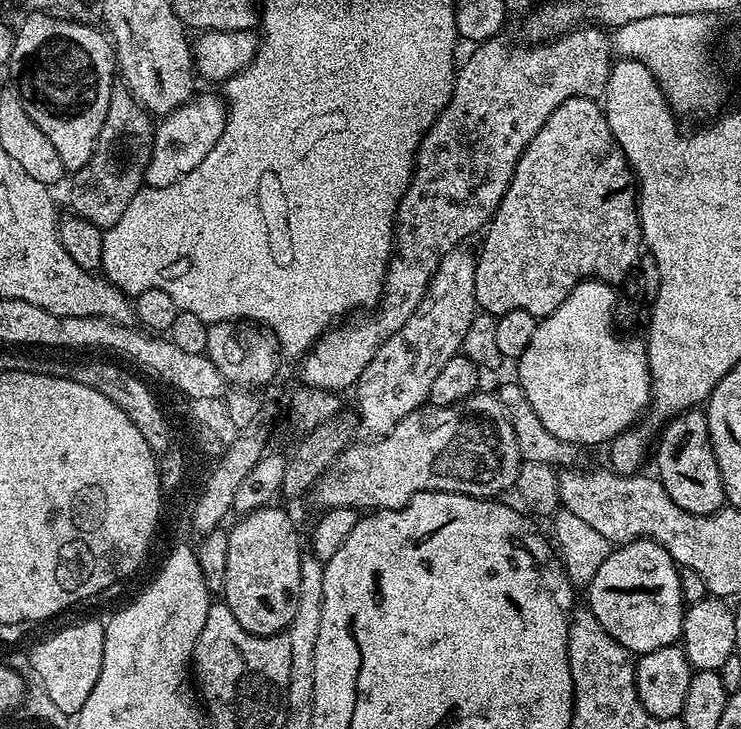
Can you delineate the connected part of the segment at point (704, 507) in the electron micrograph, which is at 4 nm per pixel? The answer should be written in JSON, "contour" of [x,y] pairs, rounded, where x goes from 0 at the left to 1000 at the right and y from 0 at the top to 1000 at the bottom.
{"contour":[[[943,558],[931,560],[908,571],[895,587],[891,610],[885,615],[883,647],[899,678],[904,678],[904,683],[910,683],[910,690],[920,694],[920,700],[943,708],[957,708],[978,695],[977,668],[958,606],[954,569]]]}

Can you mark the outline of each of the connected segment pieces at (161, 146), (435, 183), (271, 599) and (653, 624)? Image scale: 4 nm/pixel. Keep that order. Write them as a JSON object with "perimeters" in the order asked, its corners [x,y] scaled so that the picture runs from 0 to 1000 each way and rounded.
{"perimeters":[[[[260,130],[240,151],[235,151],[228,159],[220,160],[211,170],[211,188],[202,211],[202,228],[197,228],[194,250],[202,258],[223,258],[235,248],[251,240],[300,189],[300,178],[308,171],[308,151],[304,139],[296,130],[270,132]]],[[[779,36],[769,44],[762,44],[758,49],[752,49],[748,58],[723,58],[715,64],[706,66],[702,60],[679,60],[679,53],[665,52],[653,56],[652,60],[641,62],[632,77],[632,84],[622,86],[615,96],[615,111],[610,115],[610,137],[594,152],[594,160],[590,162],[580,173],[580,178],[570,189],[570,195],[561,207],[561,229],[556,233],[556,248],[548,261],[548,266],[543,272],[543,277],[534,289],[534,322],[532,325],[532,350],[525,361],[524,373],[518,379],[518,405],[513,407],[513,416],[501,424],[495,431],[480,431],[474,436],[466,438],[463,442],[455,443],[443,451],[414,483],[410,484],[405,499],[405,516],[412,528],[417,532],[433,532],[437,538],[463,539],[463,532],[474,534],[480,523],[486,520],[489,508],[494,508],[494,502],[499,502],[499,497],[505,491],[505,486],[517,475],[521,468],[532,460],[537,453],[543,453],[543,447],[548,447],[548,442],[553,442],[553,431],[559,431],[559,425],[564,425],[564,420],[570,414],[570,409],[575,403],[575,398],[580,392],[580,387],[586,381],[586,370],[591,370],[591,359],[596,359],[596,354],[602,354],[602,348],[607,348],[622,339],[625,329],[632,329],[642,317],[646,320],[649,314],[663,302],[664,295],[672,288],[672,283],[677,277],[677,272],[683,266],[683,261],[688,255],[688,250],[694,244],[694,233],[699,217],[710,206],[710,200],[721,189],[721,184],[726,184],[726,178],[731,178],[731,173],[737,167],[737,162],[742,162],[742,156],[748,156],[748,151],[753,151],[753,145],[758,145],[758,140],[764,140],[772,132],[791,132],[795,134],[814,133],[815,121],[821,115],[823,107],[823,96],[829,86],[829,60],[823,53],[822,45],[810,36]]],[[[374,694],[351,697],[347,702],[325,706],[314,724],[306,726],[308,753],[305,754],[305,798],[300,813],[301,827],[321,848],[321,859],[344,872],[368,872],[383,867],[402,837],[405,808],[405,735],[399,719]]],[[[852,741],[849,746],[827,750],[818,771],[807,776],[807,787],[802,787],[799,797],[791,802],[791,812],[791,833],[815,860],[818,870],[827,872],[849,894],[868,897],[877,892],[893,892],[893,886],[904,886],[916,879],[926,833],[918,808],[918,779],[888,743]]]]}

